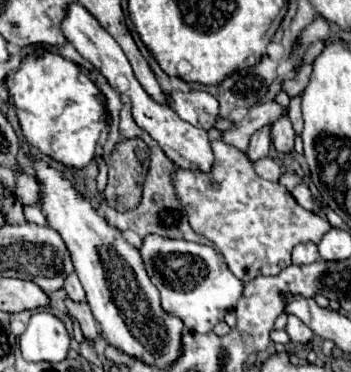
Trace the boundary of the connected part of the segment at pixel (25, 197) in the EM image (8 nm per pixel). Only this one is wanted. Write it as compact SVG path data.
M25 172L17 178L17 198L23 206L39 206L41 208L39 184Z

